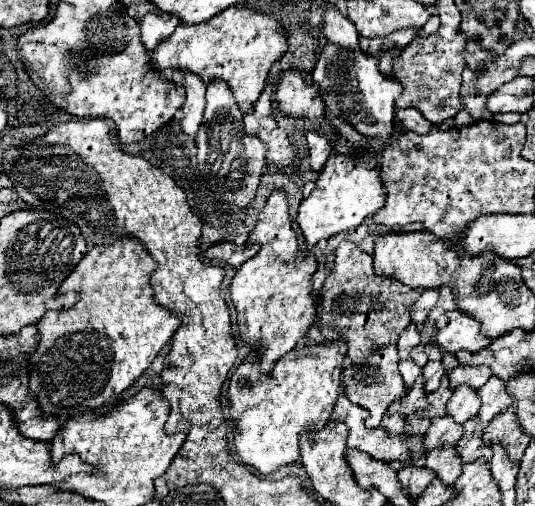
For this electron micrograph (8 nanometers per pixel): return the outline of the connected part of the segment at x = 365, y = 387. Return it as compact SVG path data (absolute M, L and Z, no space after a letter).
M390 344L388 348L374 352L370 356L370 360L360 362L360 364L352 364L346 358L344 360L344 392L352 402L356 402L358 406L362 406L370 412L370 416L366 418L366 426L370 430L378 428L382 422L382 416L386 414L390 404L394 404L398 398L402 398L406 394L406 386L404 386L404 380L400 376L400 370L398 370L396 346Z

